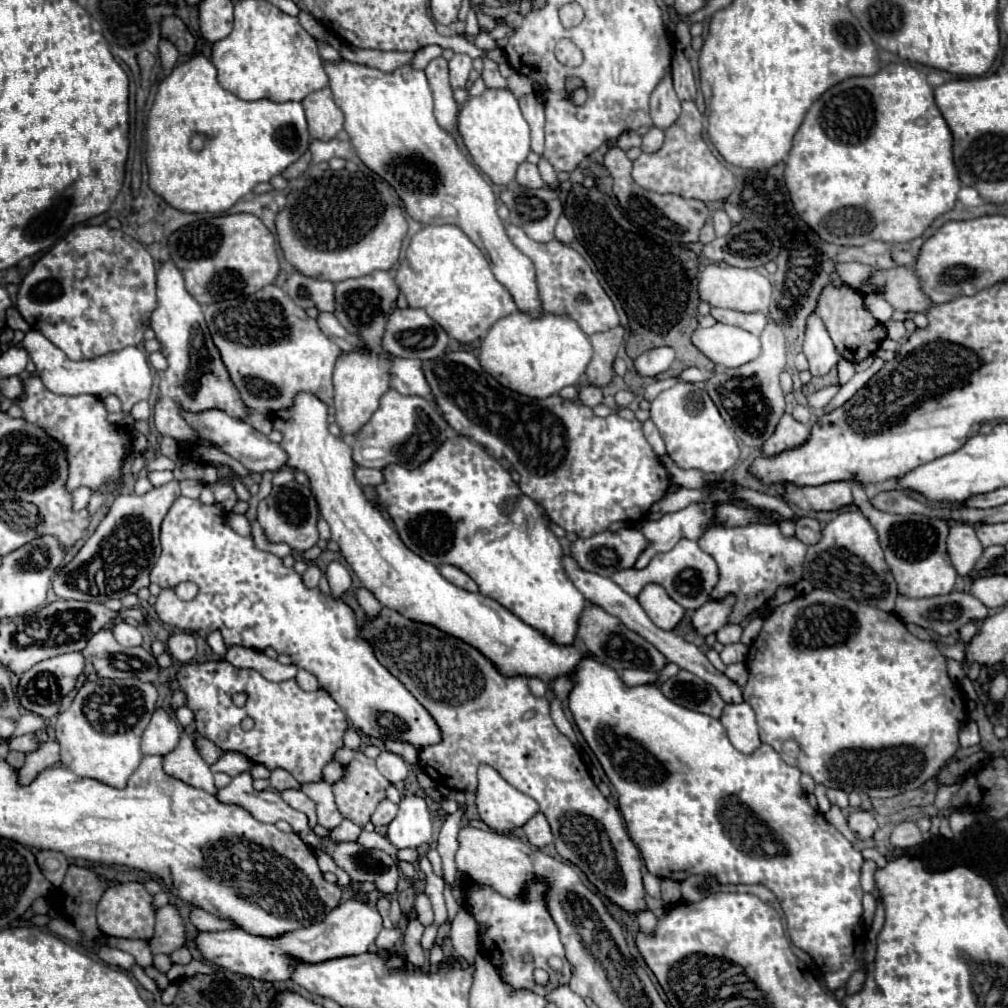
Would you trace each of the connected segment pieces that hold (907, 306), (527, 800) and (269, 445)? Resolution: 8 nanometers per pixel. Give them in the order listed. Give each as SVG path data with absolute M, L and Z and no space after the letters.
M911 268L875 270L865 284L869 284L899 312L925 312L931 306Z
M491 766L479 768L477 808L489 828L503 832L525 826L539 812L539 804L531 796L513 788Z
M207 410L207 412L201 412L201 414L187 414L185 418L207 440L215 442L215 446L219 450L223 450L231 458L237 458L251 472L257 472L257 474L263 474L263 472L279 472L283 466L287 466L287 460L289 460L287 452L277 442L271 442L265 434L261 434L259 430L255 430L253 426L249 426L249 422L231 418L223 410Z

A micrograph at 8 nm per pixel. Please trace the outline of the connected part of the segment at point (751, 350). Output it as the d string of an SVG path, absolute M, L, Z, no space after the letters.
M715 324L711 328L697 328L691 342L715 364L725 368L737 368L757 358L761 342L757 336L737 326Z

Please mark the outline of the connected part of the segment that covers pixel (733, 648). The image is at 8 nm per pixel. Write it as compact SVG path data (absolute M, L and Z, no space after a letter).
M741 642L727 644L721 656L723 656L723 662L725 662L725 664L733 664L733 662L745 662L745 658L747 658L747 646L745 646L745 644L741 644Z

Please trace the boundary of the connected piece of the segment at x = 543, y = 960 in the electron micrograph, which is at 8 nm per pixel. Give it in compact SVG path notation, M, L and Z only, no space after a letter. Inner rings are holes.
M469 882L465 884L465 904L475 916L479 928L483 928L483 954L493 962L493 966L497 966L501 980L513 988L529 988L535 994L545 996L549 990L553 990L553 986L567 984L565 980L569 976L569 964L565 962L561 972L551 970L547 964L551 956L565 960L565 950L561 946L557 926L553 926L553 920L545 910L541 890L545 890L545 886L541 886L541 882L533 882L533 886L529 886L529 898L525 898L525 902L513 902L509 898L501 898L501 894L495 890L485 890L485 886L473 886L473 882ZM537 968L549 974L547 986L539 986L533 980L533 970Z

